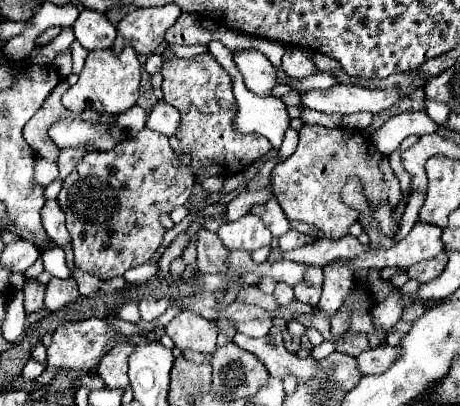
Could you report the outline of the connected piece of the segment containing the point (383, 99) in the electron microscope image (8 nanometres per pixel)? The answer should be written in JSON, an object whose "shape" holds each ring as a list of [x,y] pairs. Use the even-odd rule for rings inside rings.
{"shape":[[[335,85],[325,91],[307,91],[301,95],[301,101],[305,107],[323,111],[323,113],[357,113],[357,111],[369,111],[379,113],[383,109],[389,109],[397,99],[401,99],[401,89],[363,89],[355,85]]]}

